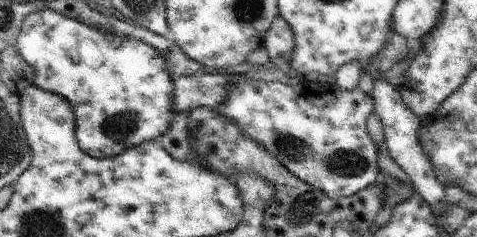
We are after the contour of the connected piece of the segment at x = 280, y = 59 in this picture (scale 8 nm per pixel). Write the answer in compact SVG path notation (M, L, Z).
M278 16L276 20L272 22L272 26L270 26L265 36L263 46L268 51L269 61L272 62L277 69L283 72L288 72L291 69L296 70L296 68L292 68L292 56L294 56L294 50L296 50L296 38L294 31L292 31L290 24L286 22L285 18Z

